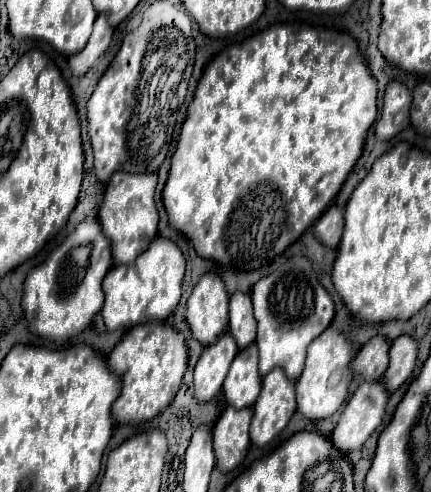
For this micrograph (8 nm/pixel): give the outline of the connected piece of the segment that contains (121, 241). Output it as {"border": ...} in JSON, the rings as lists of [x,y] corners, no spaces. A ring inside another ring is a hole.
{"border":[[[117,171],[105,191],[101,209],[99,209],[99,221],[105,229],[105,235],[109,237],[113,245],[113,261],[115,265],[129,263],[133,257],[143,253],[149,243],[157,237],[157,223],[159,213],[153,201],[153,193],[157,187],[157,173],[145,173],[145,175],[131,175]]]}

